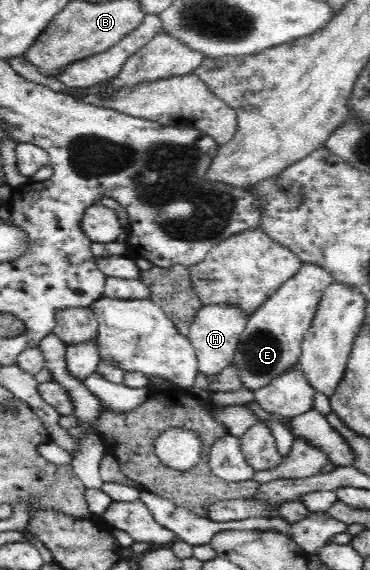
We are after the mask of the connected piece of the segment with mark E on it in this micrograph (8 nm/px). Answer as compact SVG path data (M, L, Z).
M303 263L299 273L288 279L250 315L247 329L241 336L233 359L244 386L256 392L280 373L299 363L304 337L316 317L323 294L332 283L334 277L324 267L314 263Z

